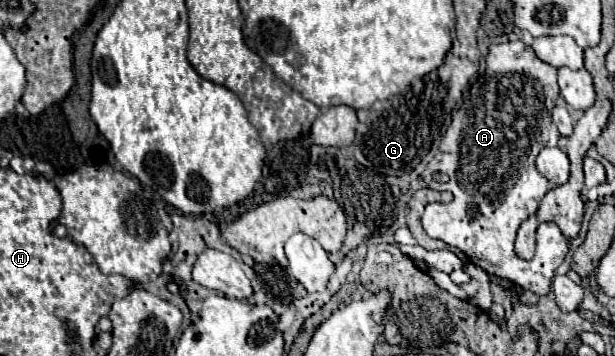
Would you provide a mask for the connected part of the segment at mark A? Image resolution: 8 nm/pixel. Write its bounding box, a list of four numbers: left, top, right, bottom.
[421,40,569,296]

